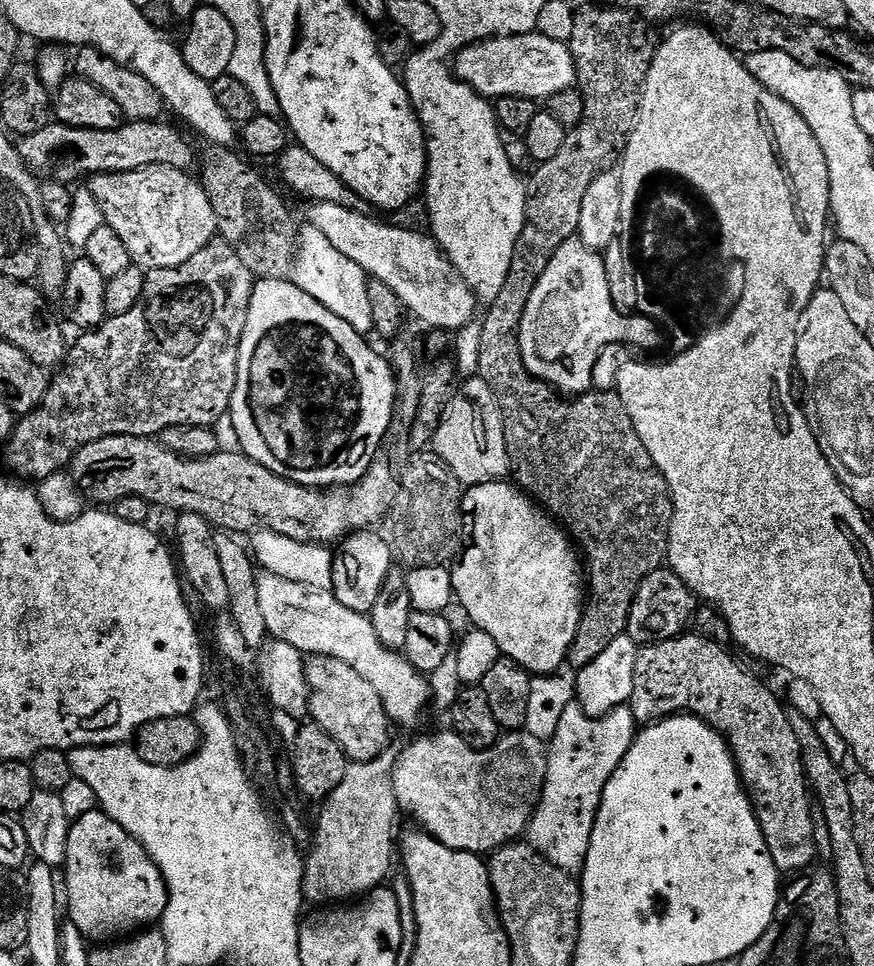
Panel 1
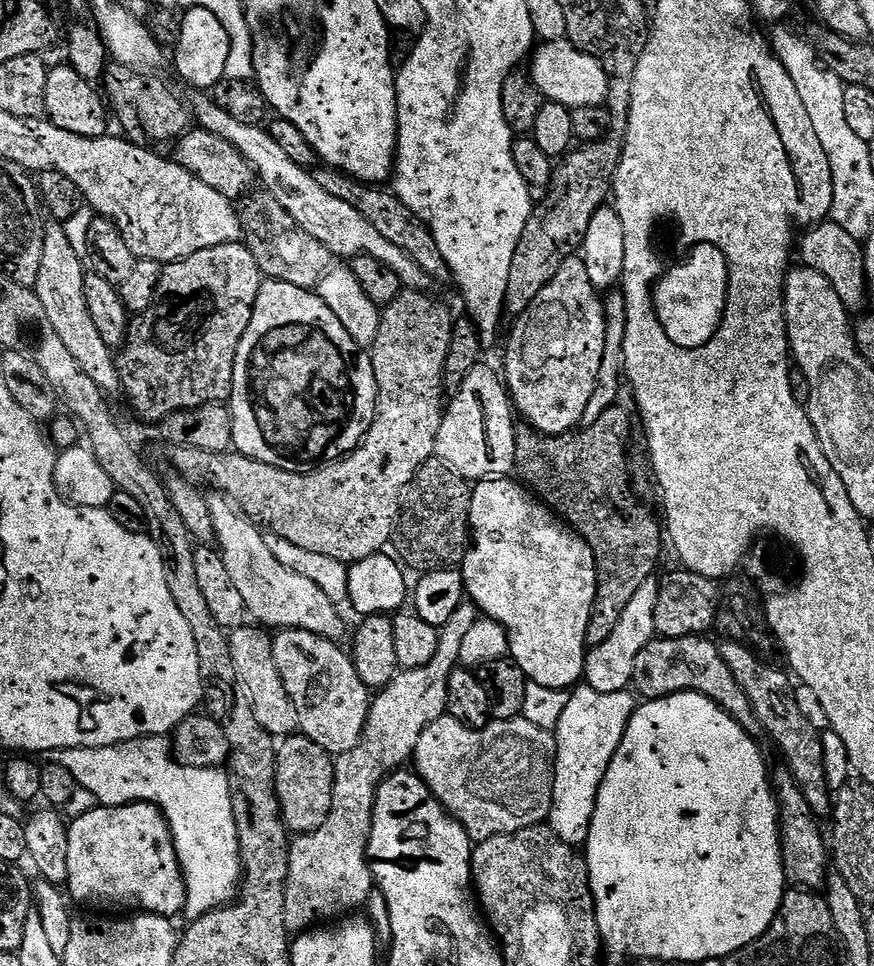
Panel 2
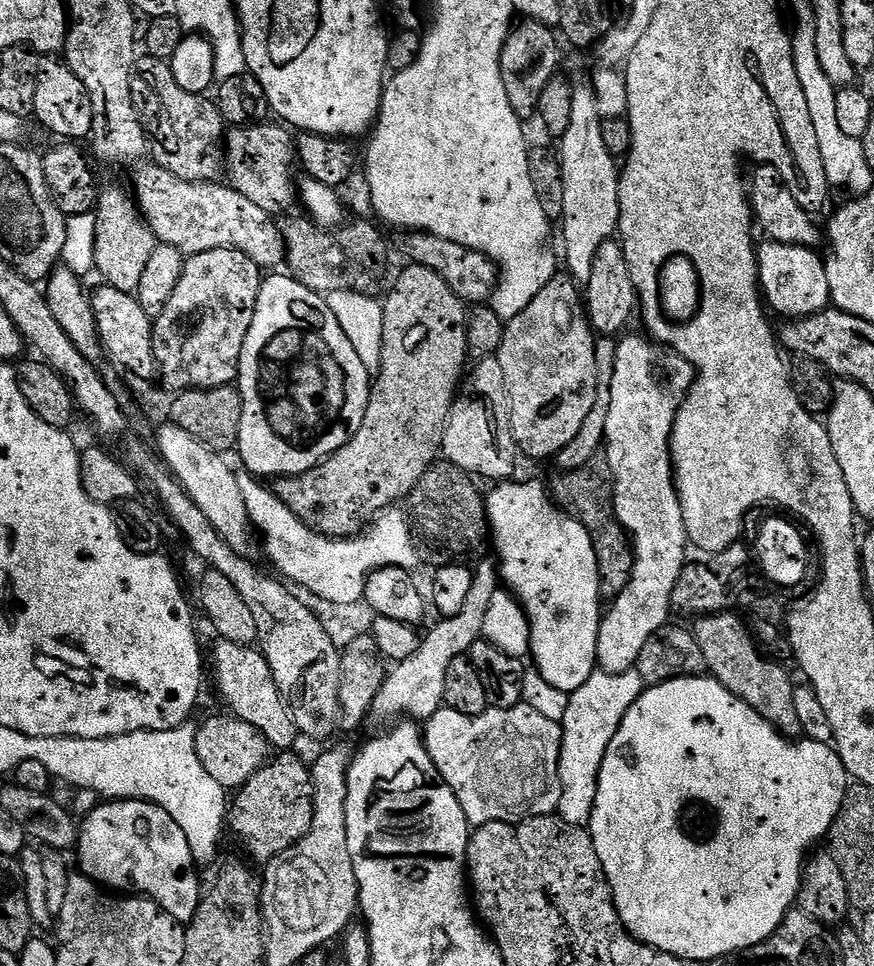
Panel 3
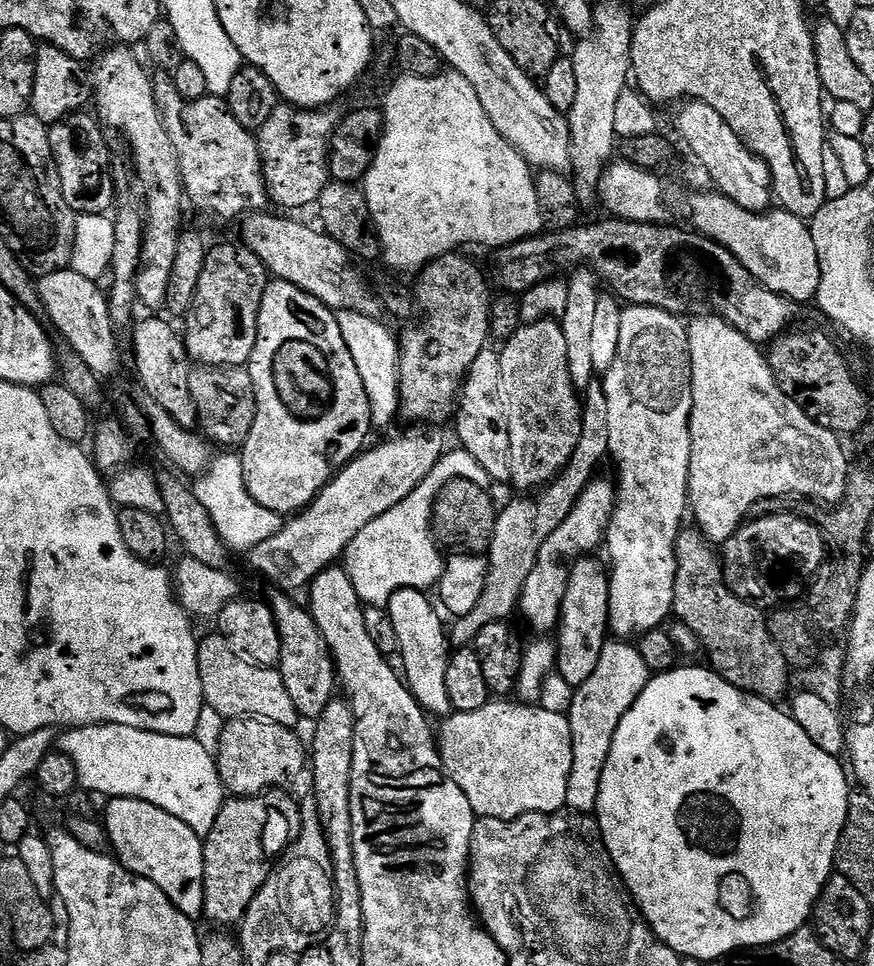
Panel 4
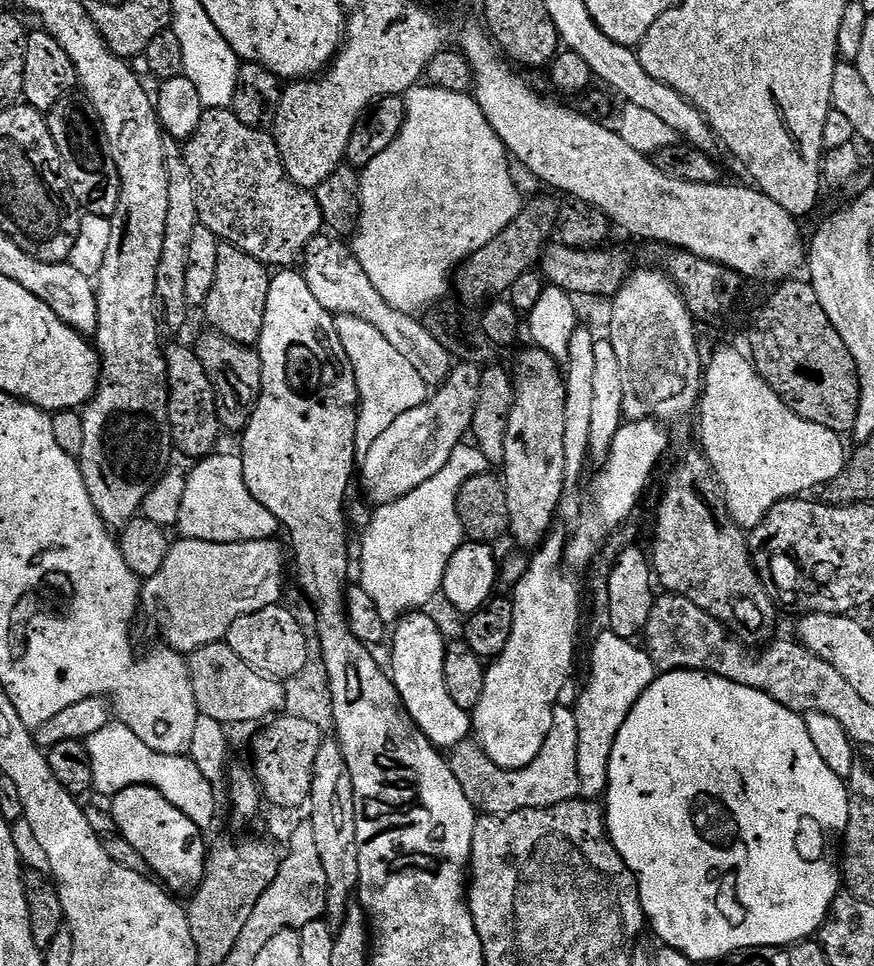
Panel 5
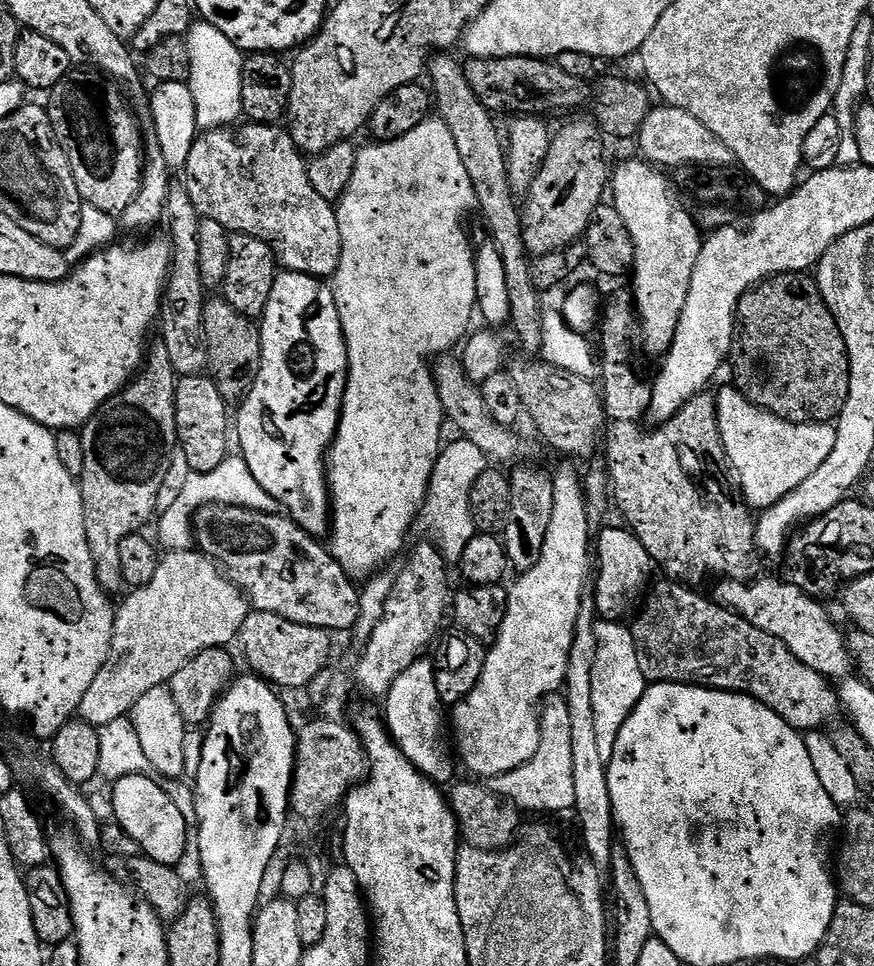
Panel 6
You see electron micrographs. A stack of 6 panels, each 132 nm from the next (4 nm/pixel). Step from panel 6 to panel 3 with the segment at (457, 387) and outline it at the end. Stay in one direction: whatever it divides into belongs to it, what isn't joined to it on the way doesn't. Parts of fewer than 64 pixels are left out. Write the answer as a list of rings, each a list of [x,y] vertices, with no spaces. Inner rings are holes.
[[[144,162],[135,169],[136,192],[134,199],[144,221],[150,226],[157,241],[169,244],[185,254],[218,250],[219,248],[233,248],[246,258],[250,258],[262,270],[272,270],[275,264],[283,265],[286,260],[284,240],[280,237],[280,225],[266,210],[261,210],[242,194],[238,194],[227,183],[213,182],[210,184],[195,184],[186,182],[182,178],[174,178],[170,170],[159,168],[155,162]]]

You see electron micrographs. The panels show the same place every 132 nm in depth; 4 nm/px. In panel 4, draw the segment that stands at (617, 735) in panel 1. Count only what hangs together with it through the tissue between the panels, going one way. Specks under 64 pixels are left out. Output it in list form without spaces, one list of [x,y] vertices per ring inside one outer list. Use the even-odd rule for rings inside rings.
[[[616,638],[605,643],[594,674],[586,678],[572,693],[572,705],[566,713],[572,727],[574,766],[570,770],[570,782],[566,786],[566,805],[571,811],[592,814],[596,811],[600,783],[606,762],[610,758],[610,746],[622,718],[634,706],[634,702],[648,685],[650,673],[635,643]]]

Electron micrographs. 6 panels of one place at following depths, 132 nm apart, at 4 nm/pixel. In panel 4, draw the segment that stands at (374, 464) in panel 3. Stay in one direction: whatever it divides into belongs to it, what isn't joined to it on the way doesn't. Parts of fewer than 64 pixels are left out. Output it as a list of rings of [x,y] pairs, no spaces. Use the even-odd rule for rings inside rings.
[[[448,252],[424,265],[418,273],[420,281],[414,284],[416,303],[425,316],[398,336],[401,421],[440,422],[436,420],[448,411],[449,415],[474,358],[485,351],[484,343],[490,340],[493,297],[488,294],[489,277],[480,273],[474,261],[460,255],[464,254]]]

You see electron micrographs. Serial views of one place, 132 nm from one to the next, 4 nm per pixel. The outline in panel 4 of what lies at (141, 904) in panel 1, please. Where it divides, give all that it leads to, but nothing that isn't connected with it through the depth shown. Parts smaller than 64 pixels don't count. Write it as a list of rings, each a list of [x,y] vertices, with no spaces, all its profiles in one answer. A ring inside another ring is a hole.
[[[117,796],[109,799],[103,809],[102,827],[108,836],[111,855],[126,871],[154,882],[154,886],[158,886],[158,890],[162,890],[162,894],[166,894],[184,916],[196,918],[201,915],[204,905],[204,841],[186,826],[186,822],[145,800]]]

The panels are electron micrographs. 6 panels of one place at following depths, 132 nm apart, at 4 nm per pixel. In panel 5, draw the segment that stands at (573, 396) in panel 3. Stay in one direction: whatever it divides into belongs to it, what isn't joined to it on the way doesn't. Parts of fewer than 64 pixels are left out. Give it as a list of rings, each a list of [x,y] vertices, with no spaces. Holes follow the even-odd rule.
[[[528,346],[516,360],[514,368],[514,395],[512,413],[506,430],[506,454],[502,465],[502,479],[508,499],[508,530],[524,548],[536,550],[553,531],[552,523],[558,520],[560,499],[564,496],[566,470],[566,376],[561,361],[555,360],[541,348]]]

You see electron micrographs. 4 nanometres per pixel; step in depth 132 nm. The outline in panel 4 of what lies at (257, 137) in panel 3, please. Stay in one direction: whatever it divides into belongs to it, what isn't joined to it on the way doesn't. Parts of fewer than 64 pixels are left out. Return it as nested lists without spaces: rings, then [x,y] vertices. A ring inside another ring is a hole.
[[[277,106],[274,114],[270,114],[270,118],[266,118],[266,122],[258,130],[258,143],[260,145],[260,161],[264,167],[264,184],[268,187],[268,198],[273,205],[277,204],[280,208],[304,208],[307,204],[315,205],[319,201],[322,190],[330,183],[328,149],[332,143],[332,136],[336,133],[337,123],[338,116],[335,116],[332,110],[309,110],[295,106]]]

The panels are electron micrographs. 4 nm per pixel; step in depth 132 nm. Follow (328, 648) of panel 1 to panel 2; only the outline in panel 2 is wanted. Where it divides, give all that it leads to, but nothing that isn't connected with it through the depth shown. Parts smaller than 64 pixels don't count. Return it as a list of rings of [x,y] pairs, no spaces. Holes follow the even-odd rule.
[[[213,491],[208,496],[210,518],[214,518],[216,543],[221,558],[226,562],[226,570],[234,586],[242,593],[242,602],[247,615],[252,616],[257,625],[268,630],[297,628],[310,634],[324,636],[328,640],[339,641],[344,632],[341,609],[310,578],[302,578],[290,566],[282,566],[270,546],[266,546],[266,535],[261,525],[255,524],[242,510],[236,500],[222,492]]]

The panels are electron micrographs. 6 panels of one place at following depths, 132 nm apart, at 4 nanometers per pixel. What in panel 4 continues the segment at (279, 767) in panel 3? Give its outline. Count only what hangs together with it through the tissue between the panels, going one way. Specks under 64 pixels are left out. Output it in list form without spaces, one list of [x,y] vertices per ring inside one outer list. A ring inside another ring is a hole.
[[[269,790],[259,796],[225,799],[214,826],[203,837],[203,919],[213,920],[216,924],[239,925],[251,900],[268,880],[268,863],[289,847],[300,823],[300,804],[286,793]]]

